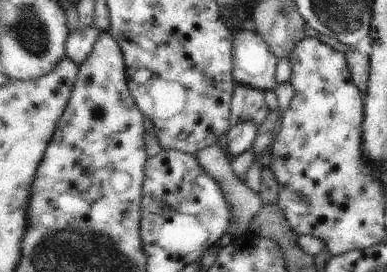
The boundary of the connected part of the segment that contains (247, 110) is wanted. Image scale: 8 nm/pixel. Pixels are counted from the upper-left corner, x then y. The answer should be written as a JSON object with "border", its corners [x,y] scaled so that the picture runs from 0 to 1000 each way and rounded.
{"border":[[[607,316],[589,434],[594,471],[636,449],[654,449],[669,471],[698,415],[682,371],[680,335],[641,316]]]}

